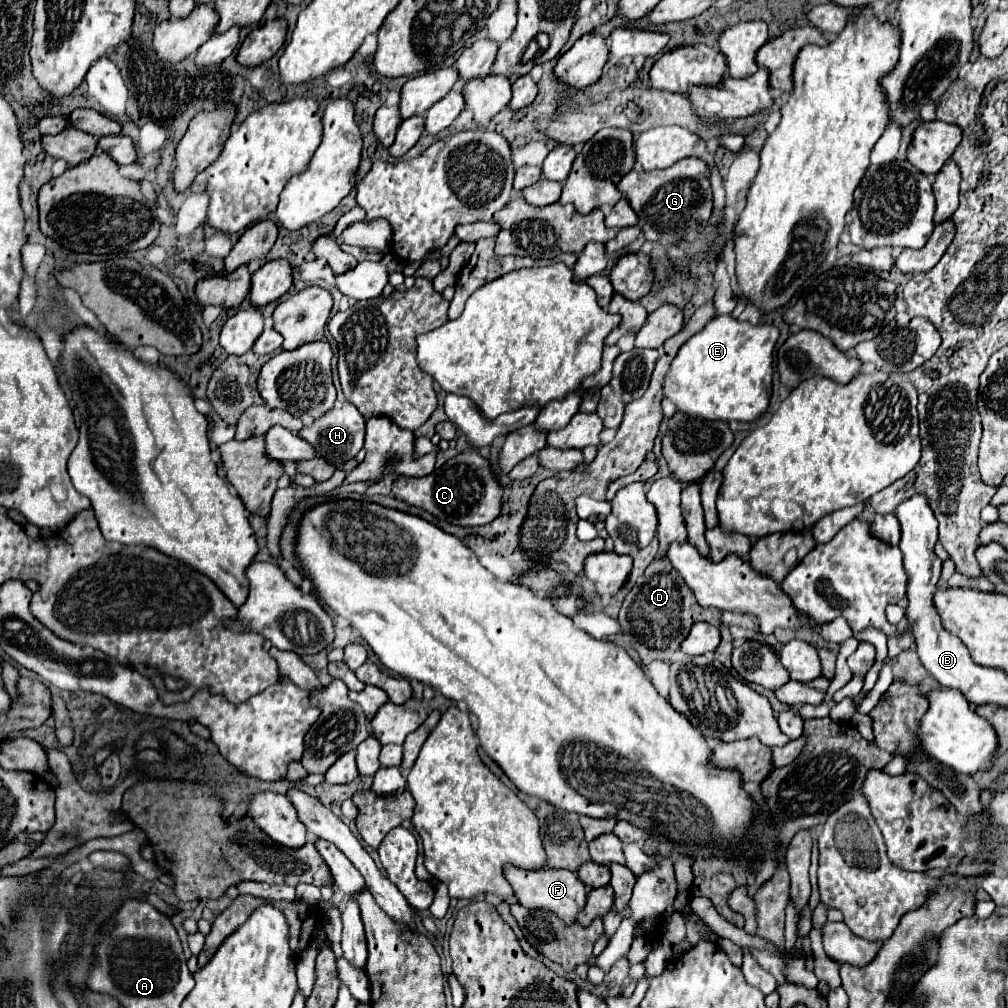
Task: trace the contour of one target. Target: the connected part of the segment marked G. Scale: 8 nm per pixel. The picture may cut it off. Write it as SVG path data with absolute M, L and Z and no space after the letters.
M686 157L662 171L646 173L632 169L622 177L618 189L626 193L630 207L638 215L638 225L642 227L646 241L676 245L686 237L688 229L700 231L712 217L710 167L698 157Z

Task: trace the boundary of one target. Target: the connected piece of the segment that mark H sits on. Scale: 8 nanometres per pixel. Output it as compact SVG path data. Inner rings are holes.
M352 403L330 409L324 417L304 427L298 435L312 443L320 457L340 467L344 461L354 459L364 443L364 417Z

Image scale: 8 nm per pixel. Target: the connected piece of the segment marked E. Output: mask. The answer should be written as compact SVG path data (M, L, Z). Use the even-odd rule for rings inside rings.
M720 315L712 319L698 335L690 337L674 357L668 377L664 377L664 397L670 399L678 411L710 421L756 421L766 409L772 395L772 351L778 341L780 331L772 325L750 325L732 319L730 315Z

